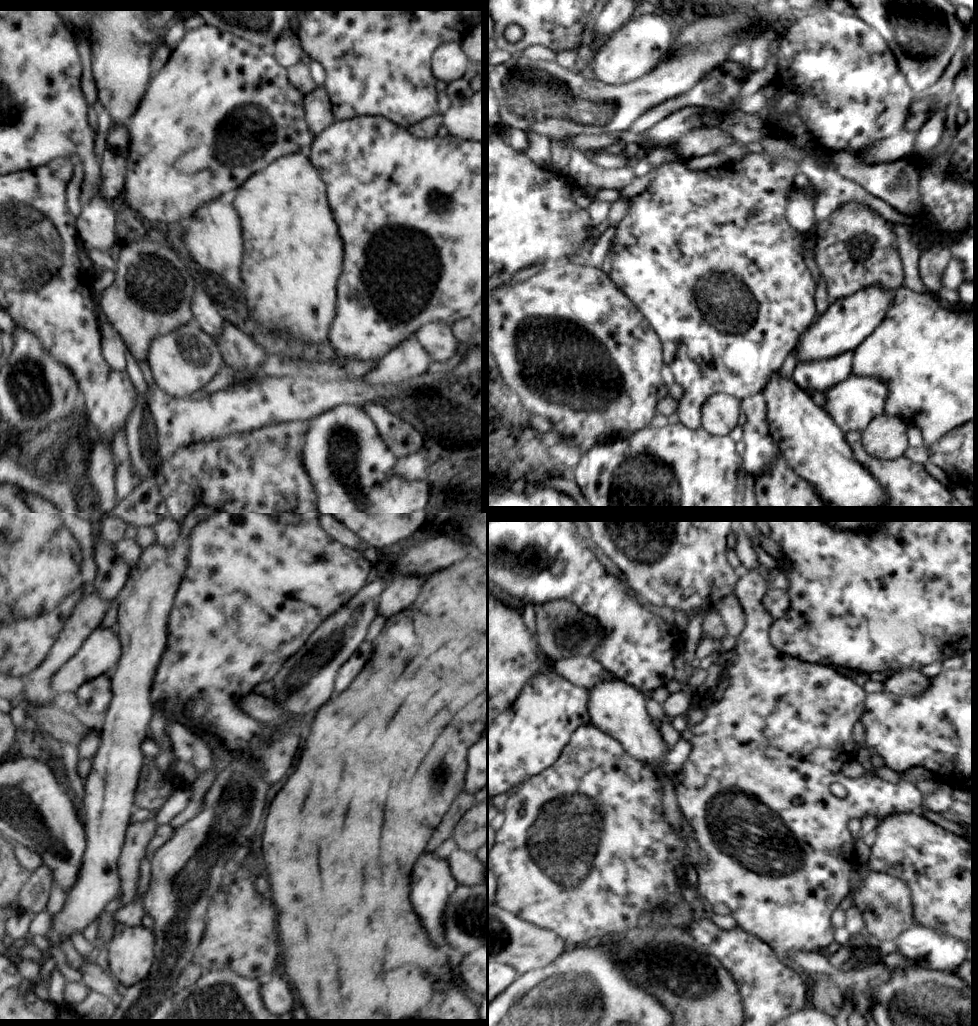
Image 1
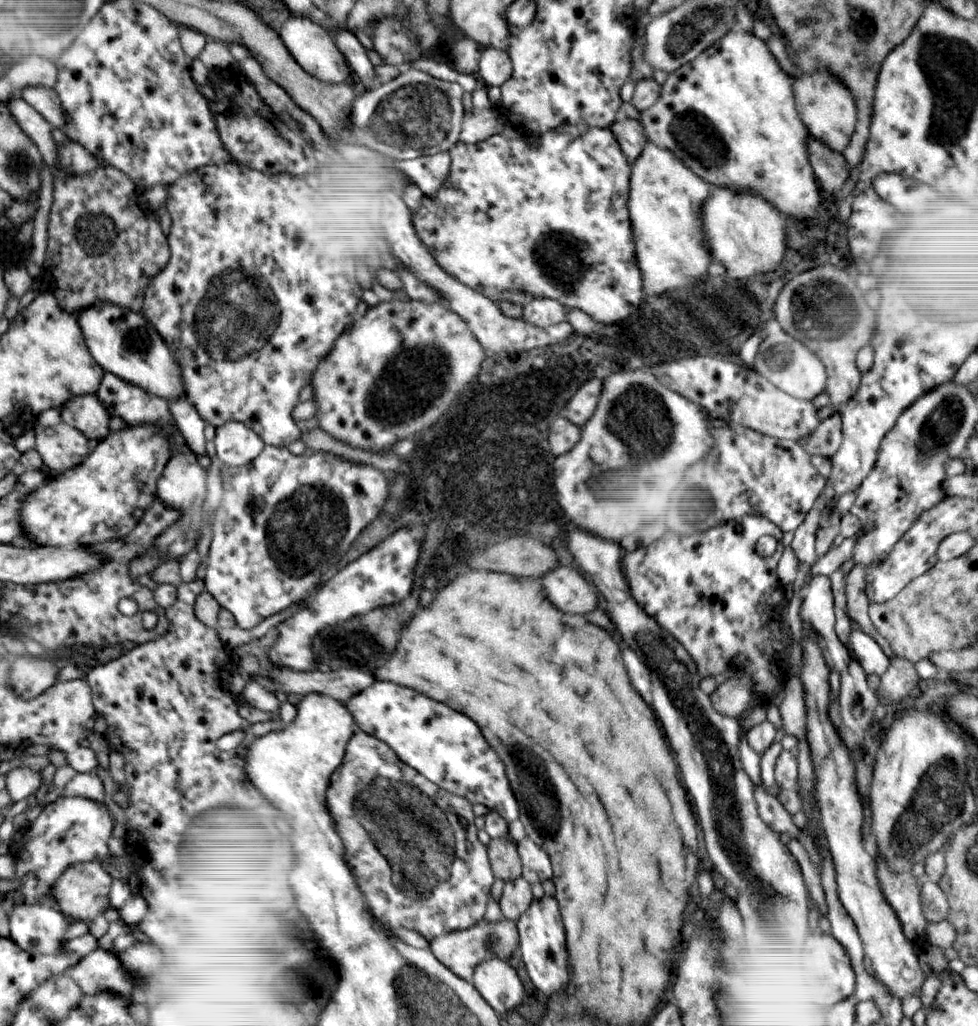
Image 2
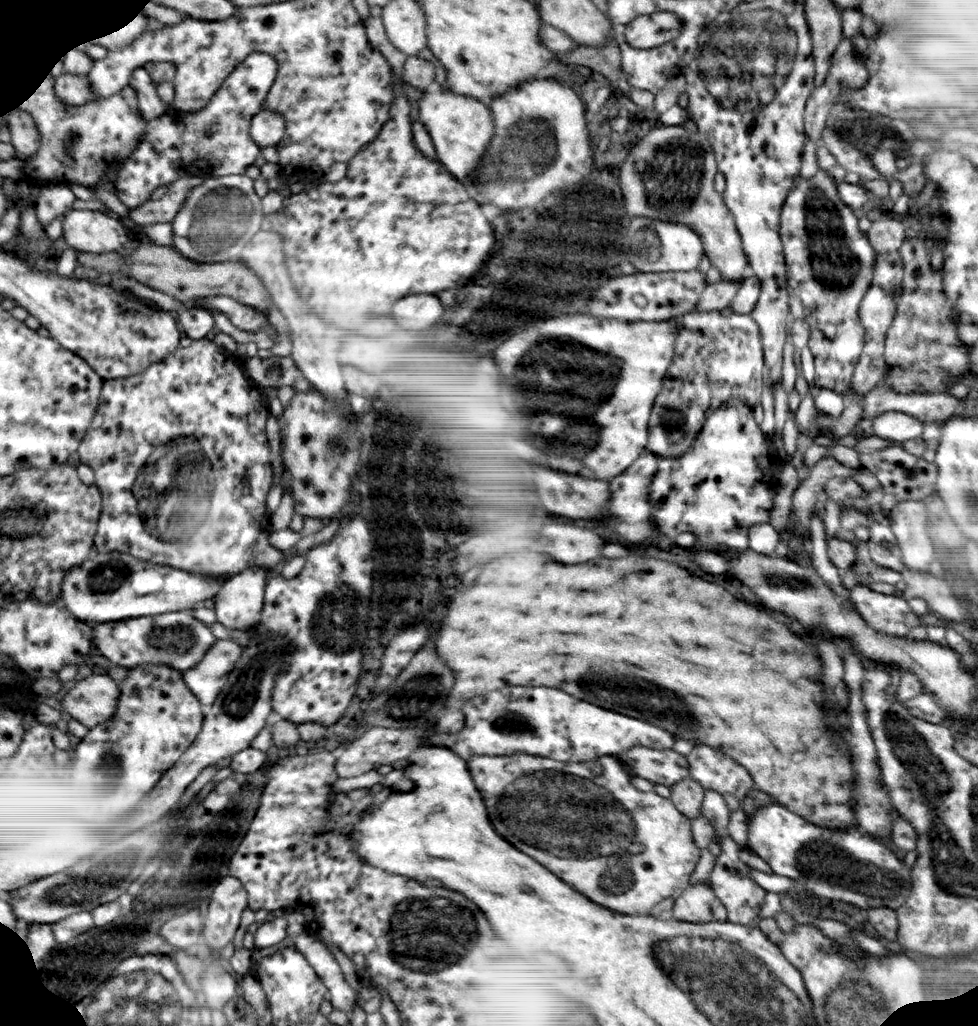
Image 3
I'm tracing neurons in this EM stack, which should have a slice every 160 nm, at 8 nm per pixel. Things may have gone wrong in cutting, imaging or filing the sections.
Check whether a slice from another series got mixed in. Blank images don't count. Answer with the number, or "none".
none

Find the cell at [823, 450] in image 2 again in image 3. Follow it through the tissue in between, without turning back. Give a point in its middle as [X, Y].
[717, 297]

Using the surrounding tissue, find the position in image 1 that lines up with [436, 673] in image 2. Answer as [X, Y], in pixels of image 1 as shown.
[524, 663]

